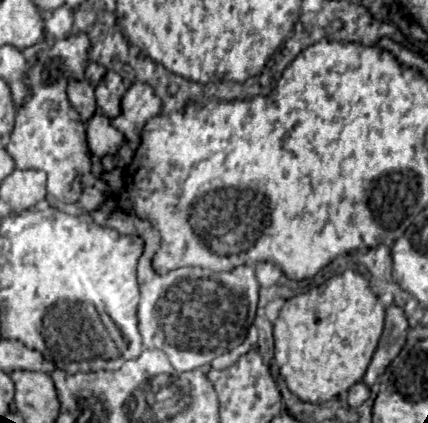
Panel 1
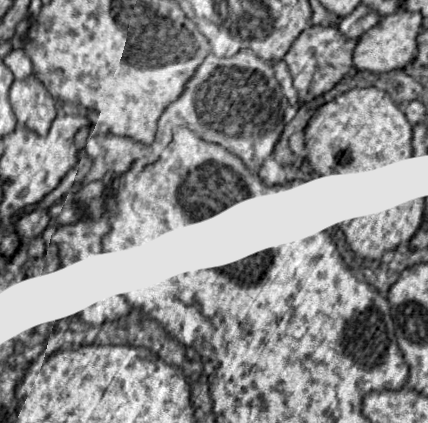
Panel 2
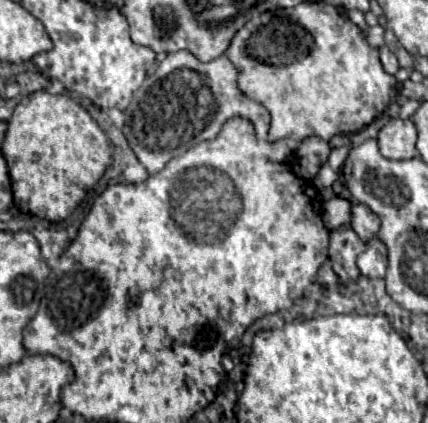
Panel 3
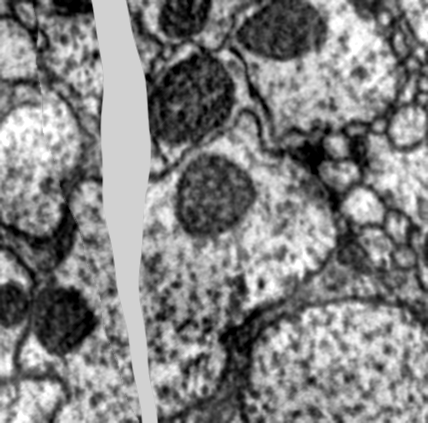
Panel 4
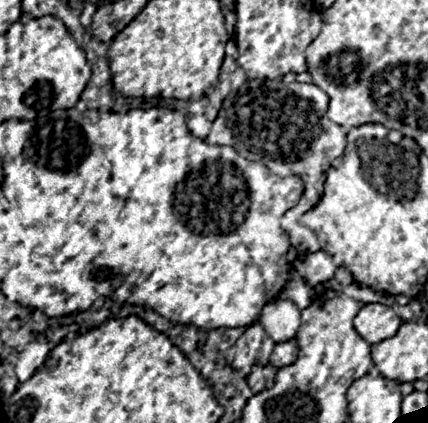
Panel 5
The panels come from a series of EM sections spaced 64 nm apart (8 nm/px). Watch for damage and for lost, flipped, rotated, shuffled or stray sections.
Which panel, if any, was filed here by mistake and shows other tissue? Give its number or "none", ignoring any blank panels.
none

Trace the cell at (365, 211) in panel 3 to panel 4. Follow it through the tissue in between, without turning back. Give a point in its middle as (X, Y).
(397, 227)

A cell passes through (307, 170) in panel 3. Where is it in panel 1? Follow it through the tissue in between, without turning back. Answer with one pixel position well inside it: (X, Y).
(91, 196)

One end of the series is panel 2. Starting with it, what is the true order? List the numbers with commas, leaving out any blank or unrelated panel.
2, 1, 4, 5, 3

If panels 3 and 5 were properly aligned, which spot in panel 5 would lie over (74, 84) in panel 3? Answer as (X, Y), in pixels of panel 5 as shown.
(241, 24)

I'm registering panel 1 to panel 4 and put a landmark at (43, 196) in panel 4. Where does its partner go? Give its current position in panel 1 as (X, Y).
(331, 310)

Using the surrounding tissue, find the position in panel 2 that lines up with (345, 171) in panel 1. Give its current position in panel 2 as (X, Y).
(308, 336)

